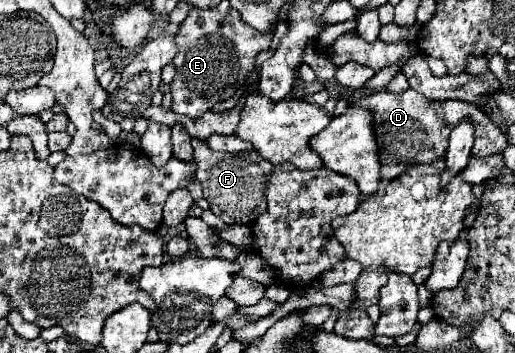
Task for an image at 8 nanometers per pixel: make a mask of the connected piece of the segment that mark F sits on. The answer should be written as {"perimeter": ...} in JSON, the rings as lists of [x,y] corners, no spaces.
{"perimeter":[[[191,139],[191,145],[199,167],[197,179],[203,183],[203,197],[211,203],[211,211],[219,215],[227,225],[251,225],[265,209],[265,189],[273,171],[271,161],[265,161],[255,149],[243,153],[219,153],[211,151],[199,139]]]}

